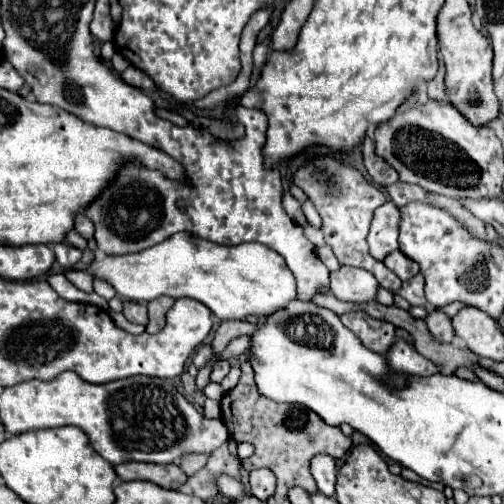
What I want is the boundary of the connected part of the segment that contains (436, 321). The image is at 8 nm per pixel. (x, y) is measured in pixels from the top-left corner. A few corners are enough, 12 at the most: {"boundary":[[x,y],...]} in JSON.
{"boundary":[[434,310],[426,318],[430,336],[436,342],[452,342],[450,316]]}

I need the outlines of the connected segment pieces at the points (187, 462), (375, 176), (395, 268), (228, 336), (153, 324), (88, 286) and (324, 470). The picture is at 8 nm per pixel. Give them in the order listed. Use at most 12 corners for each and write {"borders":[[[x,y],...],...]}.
{"borders":[[[186,454],[180,467],[191,477],[205,466],[209,455]],[[372,130],[364,136],[362,156],[378,186],[398,182],[398,172],[376,156]],[[400,250],[388,254],[386,264],[402,282],[420,272],[418,264]],[[222,320],[212,348],[220,354],[230,340],[258,330],[248,320]],[[156,298],[148,304],[148,334],[164,328],[172,298]],[[66,270],[64,276],[84,292],[94,292],[86,270]],[[318,454],[310,460],[310,472],[318,490],[336,494],[336,458]]]}

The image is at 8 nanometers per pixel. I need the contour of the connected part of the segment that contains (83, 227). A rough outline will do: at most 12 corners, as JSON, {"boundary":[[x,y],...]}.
{"boundary":[[84,214],[76,216],[74,228],[86,240],[92,238],[92,222]]}

